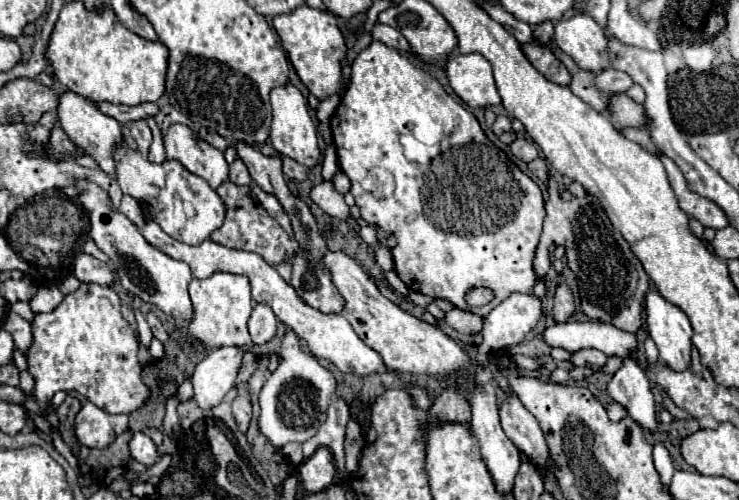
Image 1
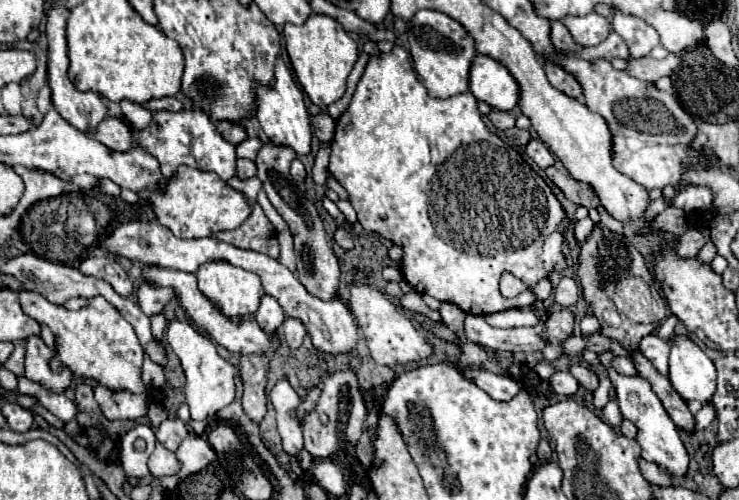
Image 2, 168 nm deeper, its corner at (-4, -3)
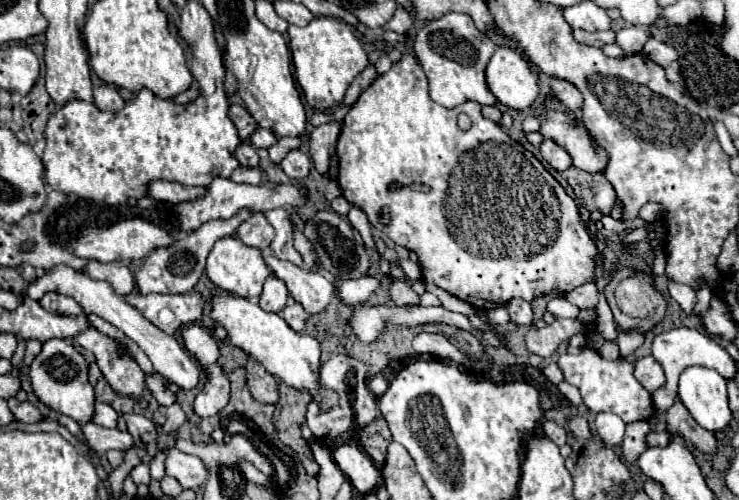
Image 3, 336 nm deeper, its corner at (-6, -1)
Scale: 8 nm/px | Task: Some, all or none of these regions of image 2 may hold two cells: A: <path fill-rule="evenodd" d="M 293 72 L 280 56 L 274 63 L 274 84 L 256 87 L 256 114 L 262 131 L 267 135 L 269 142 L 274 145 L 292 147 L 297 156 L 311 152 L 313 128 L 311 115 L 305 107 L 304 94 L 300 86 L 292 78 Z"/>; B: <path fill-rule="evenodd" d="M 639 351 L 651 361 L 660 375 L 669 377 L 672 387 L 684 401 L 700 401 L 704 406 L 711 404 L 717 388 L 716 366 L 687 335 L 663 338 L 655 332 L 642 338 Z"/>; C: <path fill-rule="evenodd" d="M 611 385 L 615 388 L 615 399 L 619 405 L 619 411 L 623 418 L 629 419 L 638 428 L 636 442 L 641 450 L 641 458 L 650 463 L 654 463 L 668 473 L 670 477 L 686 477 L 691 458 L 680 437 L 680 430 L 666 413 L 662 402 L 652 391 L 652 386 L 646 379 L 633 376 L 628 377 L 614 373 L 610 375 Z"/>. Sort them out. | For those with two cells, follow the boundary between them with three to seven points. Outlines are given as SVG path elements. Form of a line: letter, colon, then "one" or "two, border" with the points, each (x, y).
A: one
B: two, border (671, 338), (672, 343), (668, 356), (669, 376)
C: one

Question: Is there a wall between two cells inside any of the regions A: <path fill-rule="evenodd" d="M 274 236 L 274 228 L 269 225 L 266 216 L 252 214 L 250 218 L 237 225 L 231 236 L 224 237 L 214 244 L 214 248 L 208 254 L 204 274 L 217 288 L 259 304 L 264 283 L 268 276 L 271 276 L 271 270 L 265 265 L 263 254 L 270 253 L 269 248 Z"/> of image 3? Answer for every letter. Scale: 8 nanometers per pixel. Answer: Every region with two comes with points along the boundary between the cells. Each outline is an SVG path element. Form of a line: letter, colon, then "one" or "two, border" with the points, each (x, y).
A: two, border (230, 236), (239, 238), (246, 245), (254, 246), (263, 253)

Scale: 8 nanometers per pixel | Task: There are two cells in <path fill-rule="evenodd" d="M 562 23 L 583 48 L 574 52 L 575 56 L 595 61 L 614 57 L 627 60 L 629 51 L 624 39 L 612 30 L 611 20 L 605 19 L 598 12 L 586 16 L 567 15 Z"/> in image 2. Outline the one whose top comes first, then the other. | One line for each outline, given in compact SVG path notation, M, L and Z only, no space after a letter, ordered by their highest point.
M598 12L586 16L567 15L562 23L583 48L598 46L612 30L611 20L605 19Z
M611 30L608 37L598 46L582 48L581 51L574 52L575 56L595 61L595 59L606 59L611 61L614 57L627 60L629 51L624 39L618 33Z

